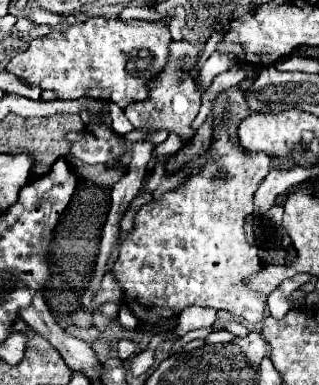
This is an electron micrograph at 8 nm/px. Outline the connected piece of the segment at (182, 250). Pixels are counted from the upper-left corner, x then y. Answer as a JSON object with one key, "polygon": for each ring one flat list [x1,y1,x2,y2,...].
{"polygon":[[221,126,215,130,213,146,213,162,207,162,181,188,141,206,133,230,119,248,113,272,125,292,125,304,142,324,173,319,187,306,229,310,249,324,265,318,267,296,255,296,241,286,243,278,263,268,257,246,245,238,243,224,253,212,253,194,267,176,271,160,235,146]]}

